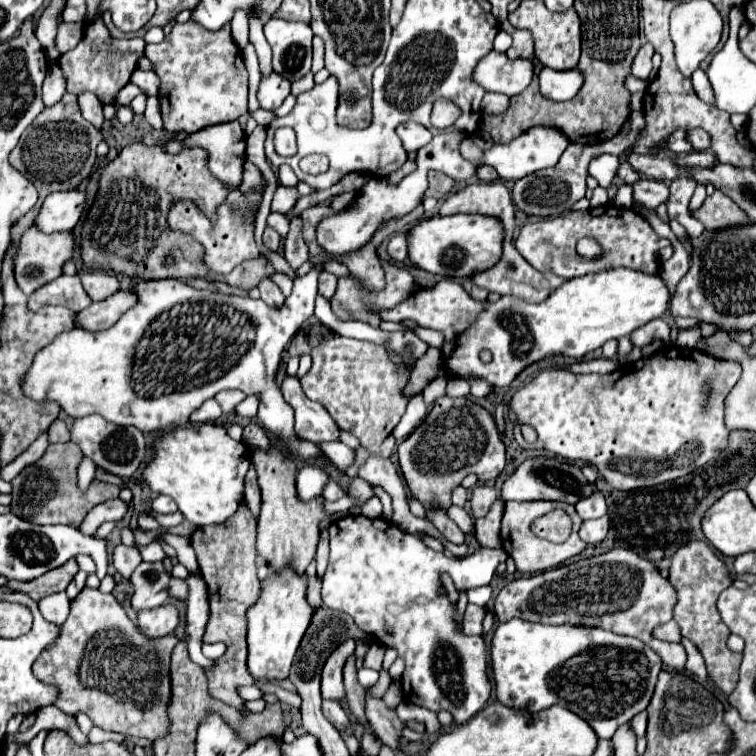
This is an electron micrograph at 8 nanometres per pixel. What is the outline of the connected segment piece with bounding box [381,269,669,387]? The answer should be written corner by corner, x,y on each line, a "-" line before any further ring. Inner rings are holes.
609,269
591,275
583,275
577,279
563,281
559,289
555,289
543,303
527,303
513,295
503,295
497,301
477,301
473,299
459,283
451,279
441,279
435,287
419,289
395,309
383,311
381,319
385,321
405,321
411,319
421,327
429,327
443,333
443,363
445,369
457,379
483,379
493,387
509,387
513,379
527,369
529,365
547,359
547,357
573,357
579,359
595,349
599,349
609,339
629,337
631,331
639,329
647,321
661,317
669,303
669,291
659,275
647,275
633,269
-
489,349
493,353
491,363
483,363
479,359
479,351

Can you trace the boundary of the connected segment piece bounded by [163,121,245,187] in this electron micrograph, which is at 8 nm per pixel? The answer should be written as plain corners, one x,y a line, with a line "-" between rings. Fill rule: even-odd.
239,121
211,125
207,129
199,129
199,133
191,133
185,139
171,139
163,145
165,153
177,155
189,147
203,147
211,155
211,165
215,167
217,179
221,179
229,187
241,185
243,163
245,163
245,133

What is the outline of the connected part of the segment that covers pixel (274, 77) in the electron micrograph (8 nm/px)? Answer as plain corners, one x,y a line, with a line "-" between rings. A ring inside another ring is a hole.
271,71
267,77
261,79
257,99
259,99
259,105
263,109
273,111
285,101
285,97
289,93
291,93
291,83
285,77
279,77
279,73

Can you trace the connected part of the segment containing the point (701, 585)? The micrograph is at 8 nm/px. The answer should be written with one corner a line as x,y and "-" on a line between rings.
689,541
687,545
679,547
671,557
671,569
669,569
669,581
677,589
677,605
675,605
675,621
681,627
681,635
691,639
697,649
701,651
707,671
713,677
713,683
729,695
739,679
739,665
741,665
741,653
733,653
727,647
727,639
731,631
721,621
721,615
717,611
717,597
723,589
733,585
733,577
723,563
723,559
717,557
717,553
705,543
705,541

